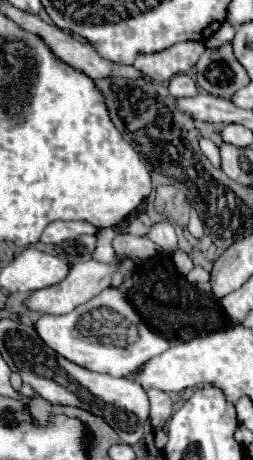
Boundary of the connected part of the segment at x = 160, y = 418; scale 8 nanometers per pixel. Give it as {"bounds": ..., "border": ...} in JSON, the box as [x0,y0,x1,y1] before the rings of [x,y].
{"bounds":[146,390,172,430],"border":[[[146,390],[148,400],[150,400],[150,416],[152,416],[152,426],[154,430],[160,430],[166,426],[166,422],[172,416],[172,400],[166,392],[162,390]]]}

